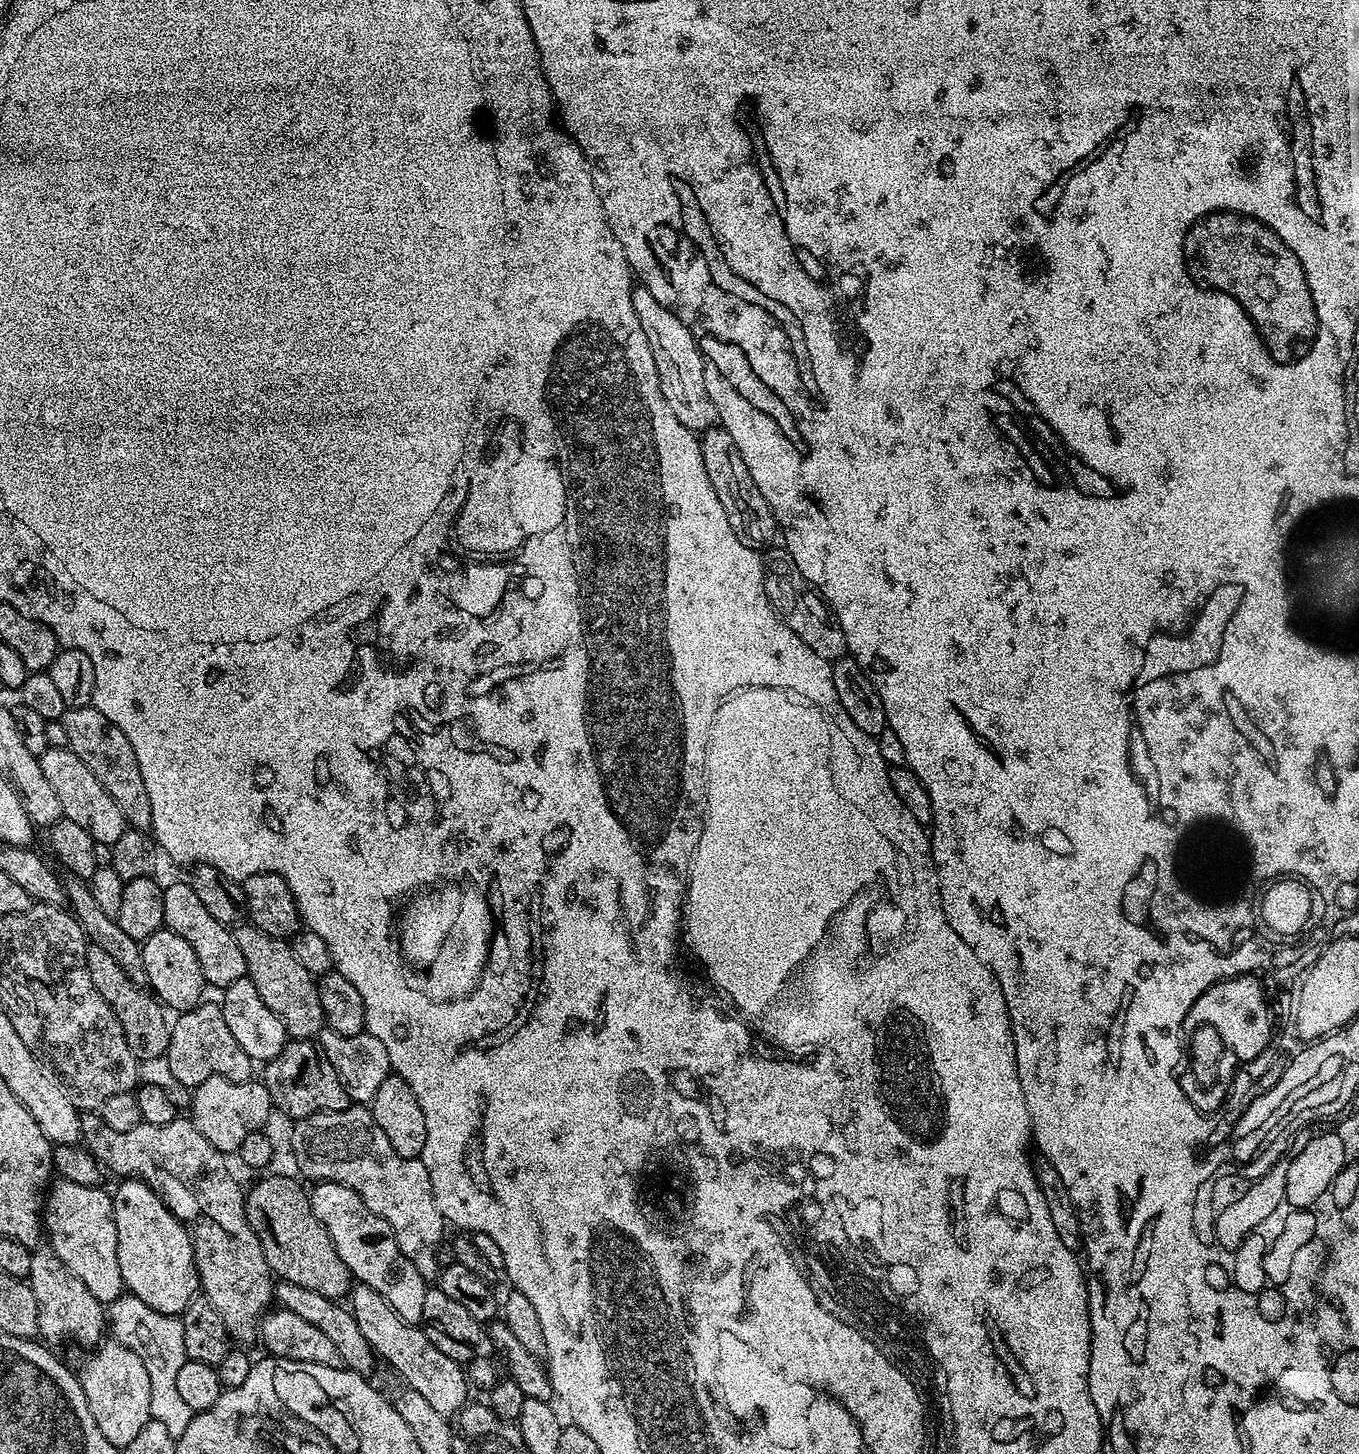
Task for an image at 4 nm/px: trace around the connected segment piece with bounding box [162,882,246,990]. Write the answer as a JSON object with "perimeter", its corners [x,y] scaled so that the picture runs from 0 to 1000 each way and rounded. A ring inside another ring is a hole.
{"perimeter":[[[138,607],[123,609],[119,618],[119,629],[121,638],[124,638],[131,645],[134,645],[146,656],[146,662],[149,664],[151,677],[156,677],[160,681],[169,678],[169,675],[175,675],[175,673],[181,671],[181,659],[178,659],[178,653],[175,653],[171,639],[167,635],[160,634],[160,631],[152,627],[152,623],[143,615],[141,610]]]}

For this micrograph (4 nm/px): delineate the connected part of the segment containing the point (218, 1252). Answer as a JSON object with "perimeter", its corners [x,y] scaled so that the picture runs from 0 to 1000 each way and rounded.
{"perimeter":[[[62,763],[59,765],[59,780],[61,789],[67,792],[71,801],[86,806],[86,809],[88,810],[105,812],[137,843],[138,849],[141,851],[144,876],[147,878],[149,893],[157,898],[157,901],[160,901],[163,909],[168,913],[169,920],[174,925],[189,924],[193,906],[198,902],[202,894],[202,876],[196,868],[191,848],[182,840],[180,831],[180,818],[177,818],[176,813],[171,809],[171,806],[165,798],[167,798],[166,793],[155,788],[155,785],[149,783],[149,780],[138,769],[130,769],[128,772],[122,772],[122,774],[110,774],[104,772],[99,774],[99,777],[81,777],[73,764]]]}

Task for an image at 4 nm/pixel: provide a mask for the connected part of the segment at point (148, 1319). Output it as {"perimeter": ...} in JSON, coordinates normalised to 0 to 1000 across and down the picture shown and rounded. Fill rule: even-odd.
{"perimeter":[[[89,890],[78,900],[78,908],[85,924],[93,926],[104,934],[104,939],[107,939],[107,945],[110,945],[110,972],[112,976],[119,978],[122,983],[128,988],[137,986],[137,981],[140,981],[143,972],[131,959],[131,942],[134,942],[135,936],[135,924],[134,915],[135,909],[132,905],[121,905],[114,902],[104,893],[96,890]]]}

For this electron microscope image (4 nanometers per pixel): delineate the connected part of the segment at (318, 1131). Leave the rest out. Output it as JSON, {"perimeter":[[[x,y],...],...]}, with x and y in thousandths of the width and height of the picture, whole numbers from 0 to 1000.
{"perimeter":[[[257,761],[255,763],[240,763],[234,766],[228,766],[225,769],[217,771],[215,776],[215,792],[218,794],[218,801],[221,803],[221,809],[227,809],[230,813],[242,812],[247,814],[260,818],[269,827],[269,829],[275,835],[278,835],[287,843],[296,862],[311,876],[313,882],[322,880],[321,856],[327,852],[328,840],[322,832],[322,827],[319,827],[319,818],[316,816],[316,807],[311,798],[296,796],[290,788],[281,780],[281,774],[275,772],[275,766],[271,761]]]}

